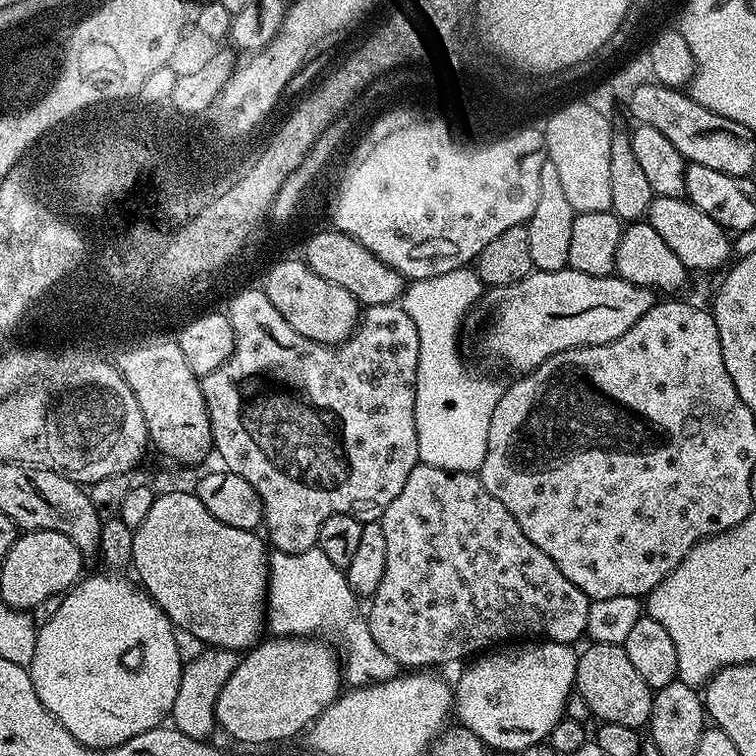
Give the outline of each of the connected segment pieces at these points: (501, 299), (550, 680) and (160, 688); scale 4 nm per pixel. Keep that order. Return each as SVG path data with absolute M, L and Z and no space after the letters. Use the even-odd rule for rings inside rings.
M563 268L557 272L533 271L526 278L510 286L488 288L476 301L476 307L466 317L466 328L476 335L476 344L488 360L505 364L512 374L533 372L542 362L554 354L571 348L585 348L591 344L613 344L626 330L638 322L651 310L654 303L653 289L634 285L617 274L611 276L591 276L573 268Z
M537 639L535 642L516 642L511 646L497 647L473 659L468 666L460 681L454 684L454 712L457 717L460 715L459 723L478 734L489 749L520 754L530 746L545 743L556 723L565 719L564 707L576 687L578 652L570 644Z
M112 572L87 576L63 593L64 601L54 618L38 629L30 671L42 706L46 706L82 746L110 748L126 742L126 738L134 738L134 734L159 728L169 719L185 661L180 660L177 629L143 587Z

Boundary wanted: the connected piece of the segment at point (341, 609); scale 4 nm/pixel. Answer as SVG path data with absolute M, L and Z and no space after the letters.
M320 547L302 554L286 554L273 551L268 573L268 603L266 605L266 628L273 637L315 637L329 632L331 639L342 653L342 676L352 688L367 688L369 684L381 684L398 675L394 658L389 658L370 638L367 619L359 608L358 597L348 584L345 569L334 566Z

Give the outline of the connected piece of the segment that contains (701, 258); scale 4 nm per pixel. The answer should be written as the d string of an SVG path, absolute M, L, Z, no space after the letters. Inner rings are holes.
M657 195L650 202L646 221L693 273L712 272L720 267L723 269L729 263L728 255L732 252L732 244L728 241L729 233L721 224L714 222L710 214L702 214L702 210L688 203L687 199L680 196Z

